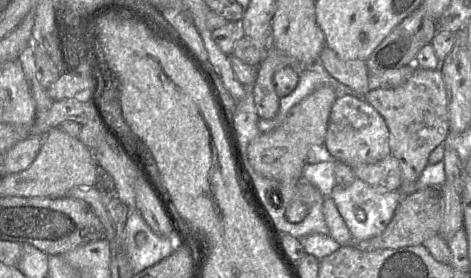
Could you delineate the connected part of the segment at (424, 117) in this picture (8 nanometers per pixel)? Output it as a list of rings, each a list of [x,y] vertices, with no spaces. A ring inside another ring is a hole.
[[[415,68],[411,77],[402,85],[372,90],[363,98],[387,125],[391,155],[401,169],[401,188],[413,184],[428,165],[431,152],[444,144],[450,131],[447,93],[441,71]]]

